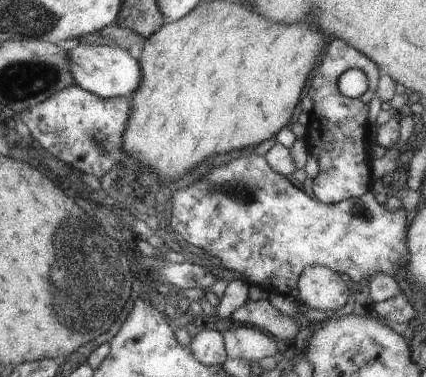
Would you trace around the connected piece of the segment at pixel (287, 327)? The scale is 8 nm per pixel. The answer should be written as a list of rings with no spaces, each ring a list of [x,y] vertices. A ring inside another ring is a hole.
[[[267,298],[255,302],[245,302],[237,307],[230,317],[237,324],[259,327],[287,344],[290,343],[299,328],[306,325],[305,321],[294,320],[291,316],[283,316]]]

